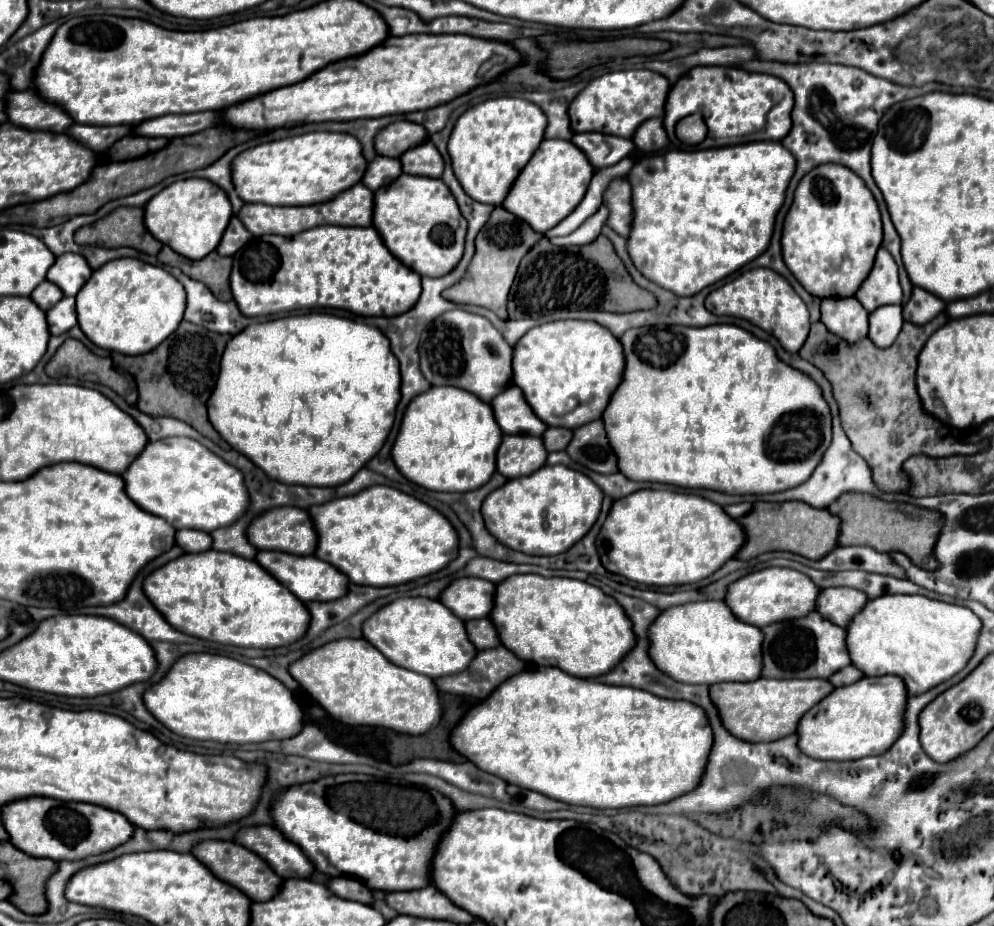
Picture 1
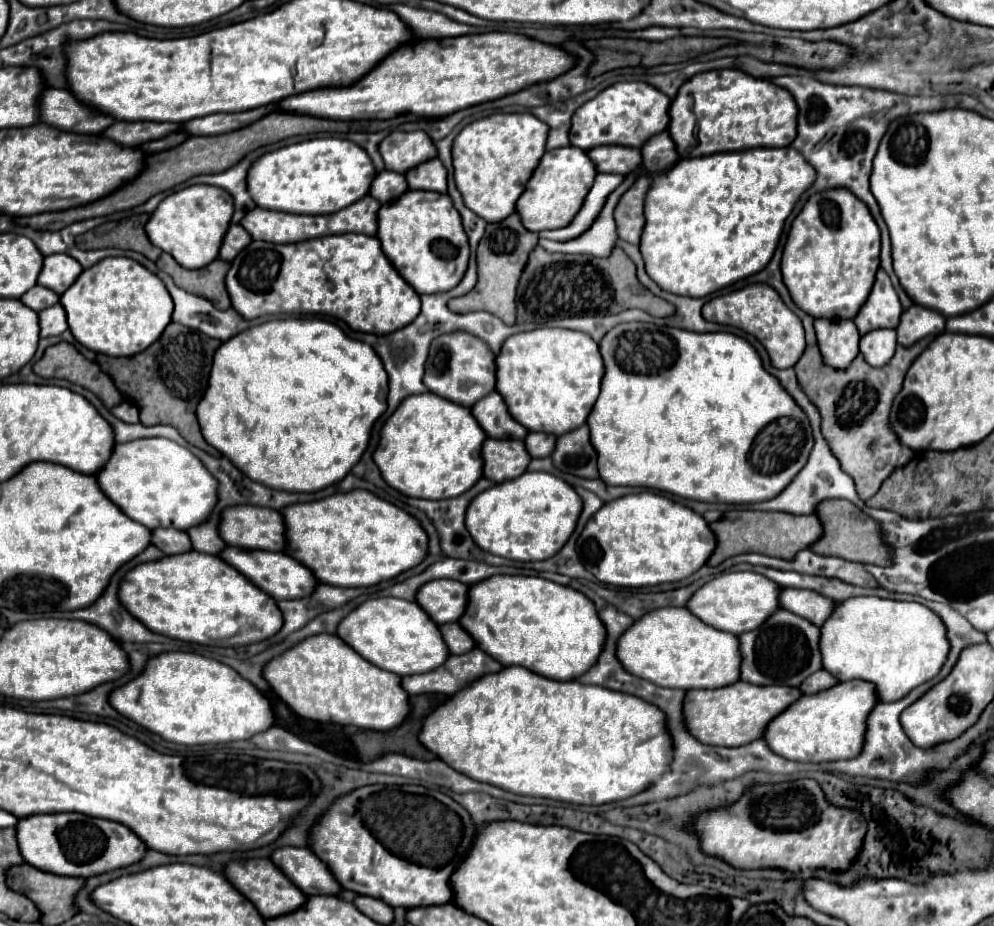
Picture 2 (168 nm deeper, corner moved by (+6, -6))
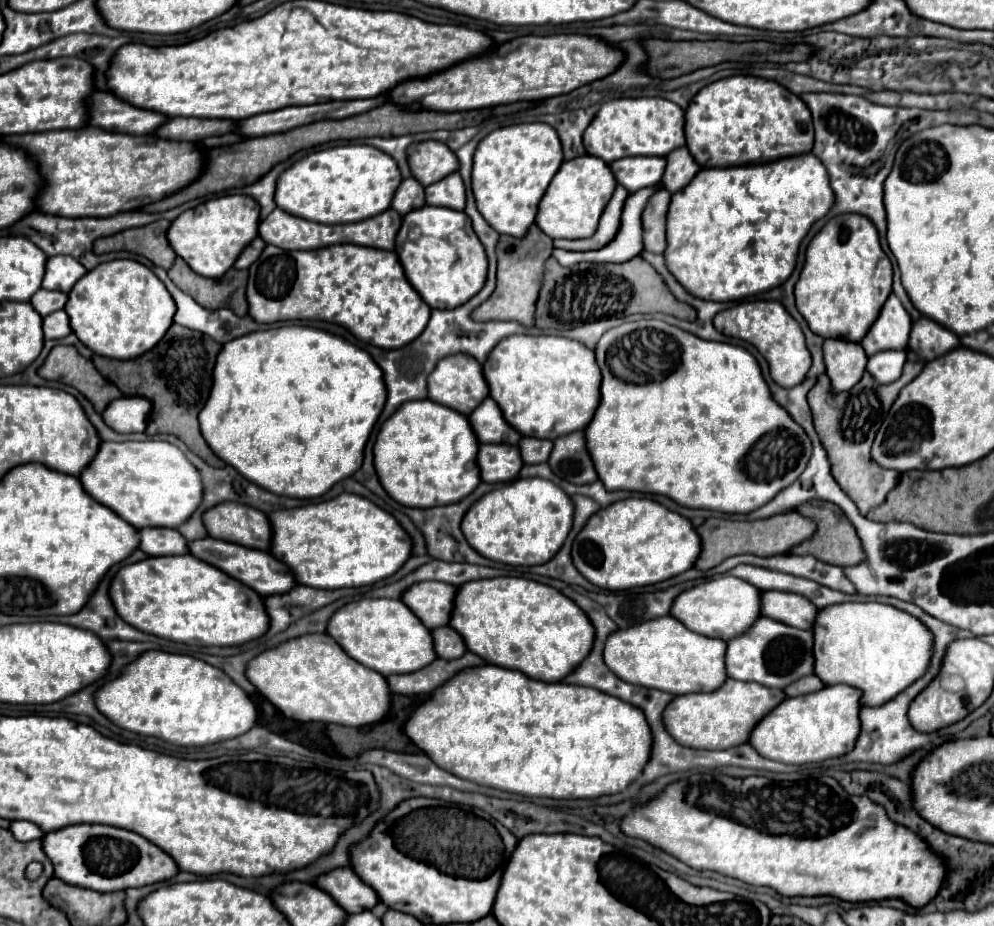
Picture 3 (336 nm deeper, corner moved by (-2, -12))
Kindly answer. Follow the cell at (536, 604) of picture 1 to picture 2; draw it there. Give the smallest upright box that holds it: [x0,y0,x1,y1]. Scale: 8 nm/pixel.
[458,574,606,680]

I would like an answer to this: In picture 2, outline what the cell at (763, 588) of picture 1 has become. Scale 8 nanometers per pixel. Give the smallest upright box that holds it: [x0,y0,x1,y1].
[686,572,780,634]

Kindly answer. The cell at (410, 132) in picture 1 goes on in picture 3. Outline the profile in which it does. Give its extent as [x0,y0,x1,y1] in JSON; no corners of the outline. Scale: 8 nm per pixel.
[408,140,458,186]

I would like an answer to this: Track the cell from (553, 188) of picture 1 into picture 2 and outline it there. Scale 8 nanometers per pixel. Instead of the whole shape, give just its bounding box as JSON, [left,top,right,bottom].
[516,146,596,232]

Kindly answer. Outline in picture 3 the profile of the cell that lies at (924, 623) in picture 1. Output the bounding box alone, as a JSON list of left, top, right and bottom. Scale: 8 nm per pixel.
[814,602,934,704]

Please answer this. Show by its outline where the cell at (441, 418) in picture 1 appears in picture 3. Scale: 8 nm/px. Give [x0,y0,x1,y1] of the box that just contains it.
[374,400,480,508]

